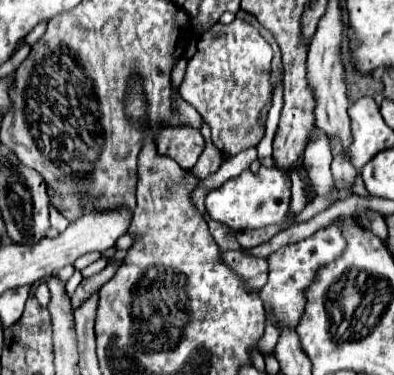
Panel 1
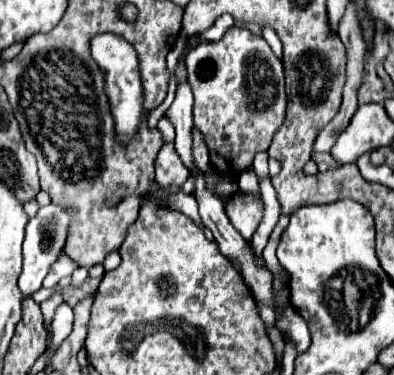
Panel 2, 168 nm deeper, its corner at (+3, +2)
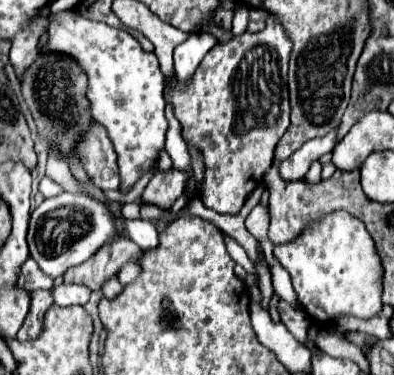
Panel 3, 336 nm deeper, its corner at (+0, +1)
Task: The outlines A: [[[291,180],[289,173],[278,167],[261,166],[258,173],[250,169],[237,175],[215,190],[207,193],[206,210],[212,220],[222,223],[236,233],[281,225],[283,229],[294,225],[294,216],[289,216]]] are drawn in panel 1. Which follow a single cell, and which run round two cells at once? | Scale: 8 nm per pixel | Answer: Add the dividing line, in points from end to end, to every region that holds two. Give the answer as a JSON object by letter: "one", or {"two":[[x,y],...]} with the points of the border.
{"A":"one"}

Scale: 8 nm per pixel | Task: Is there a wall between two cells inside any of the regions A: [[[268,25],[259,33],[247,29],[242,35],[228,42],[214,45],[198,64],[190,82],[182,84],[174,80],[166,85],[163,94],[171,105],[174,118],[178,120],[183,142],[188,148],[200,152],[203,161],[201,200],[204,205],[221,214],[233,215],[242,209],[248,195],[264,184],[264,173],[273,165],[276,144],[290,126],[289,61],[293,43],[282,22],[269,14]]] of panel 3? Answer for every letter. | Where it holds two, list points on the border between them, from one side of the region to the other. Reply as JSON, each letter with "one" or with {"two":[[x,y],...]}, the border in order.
{"A":"one"}

